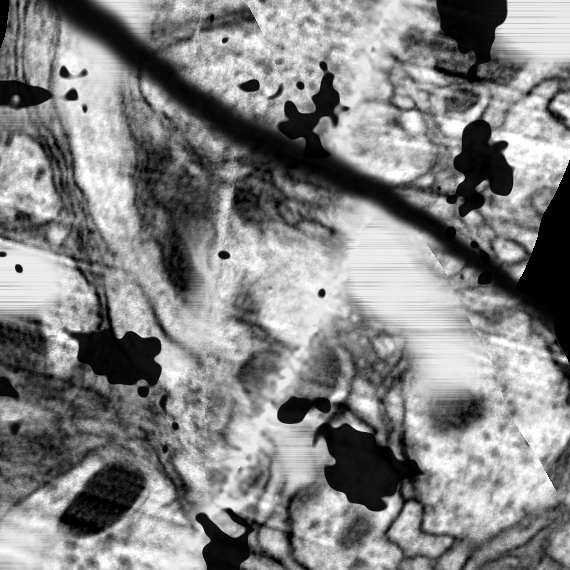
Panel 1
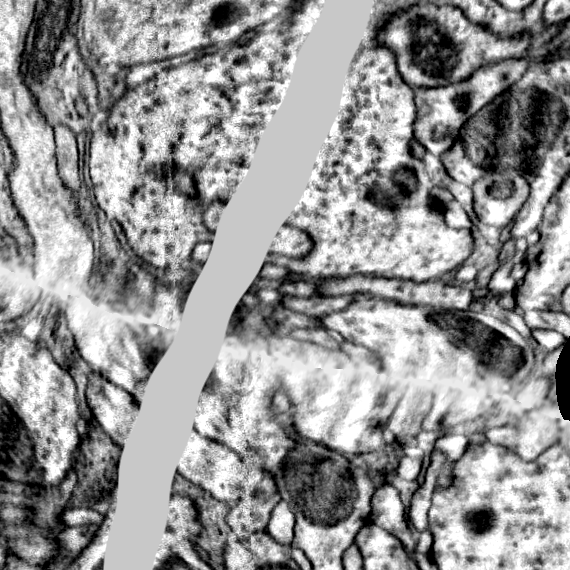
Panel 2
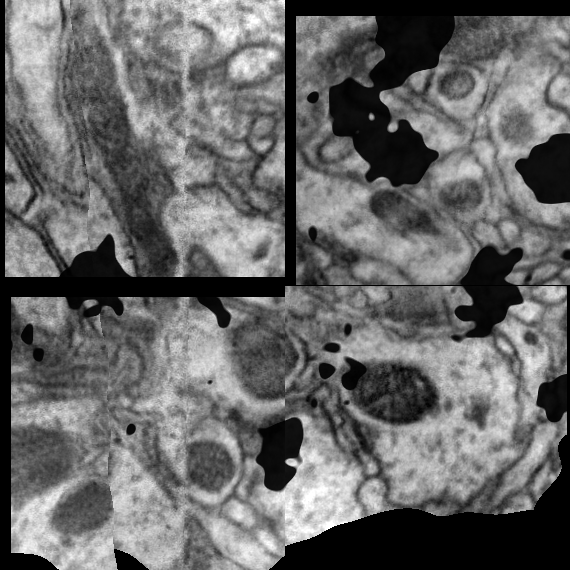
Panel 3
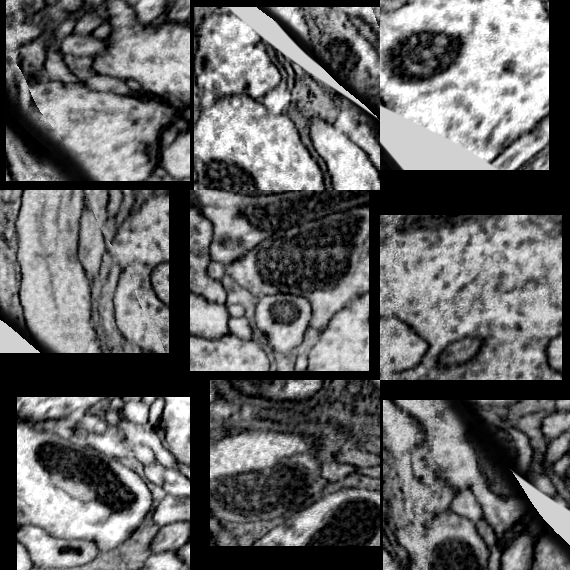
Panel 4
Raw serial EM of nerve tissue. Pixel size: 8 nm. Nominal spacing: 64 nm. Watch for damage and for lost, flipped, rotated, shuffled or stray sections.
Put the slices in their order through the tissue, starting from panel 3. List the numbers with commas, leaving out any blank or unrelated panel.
3, 4, 1, 2

